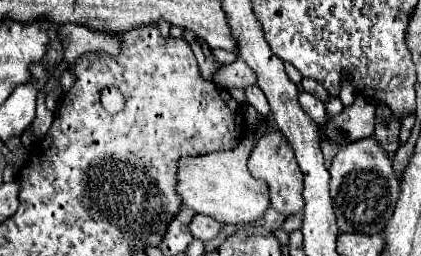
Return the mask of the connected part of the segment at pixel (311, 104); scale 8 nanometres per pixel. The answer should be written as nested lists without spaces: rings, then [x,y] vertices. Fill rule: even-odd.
[[[305,91],[299,93],[299,103],[301,103],[303,111],[305,111],[309,117],[313,117],[319,125],[321,125],[321,121],[325,121],[325,117],[329,117],[323,101],[319,101],[317,97],[313,97],[313,95],[305,93]]]

